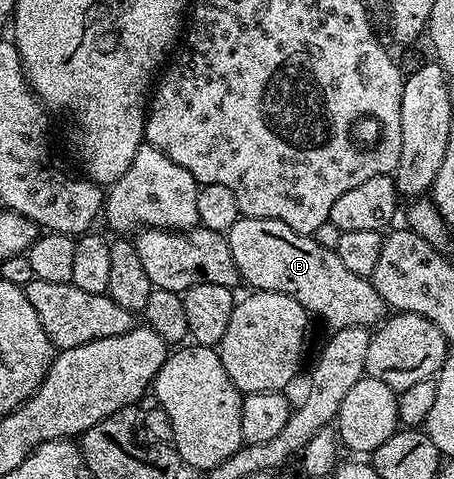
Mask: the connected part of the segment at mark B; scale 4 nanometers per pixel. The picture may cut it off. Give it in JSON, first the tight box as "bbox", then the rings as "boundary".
{"bbox":[225,217,387,329],"boundary":[[[240,217],[236,225],[225,232],[225,237],[243,284],[251,283],[251,288],[259,291],[284,293],[300,301],[311,316],[319,315],[330,329],[370,329],[387,314],[386,302],[367,276],[351,273],[336,252],[324,249],[313,235],[301,235],[296,229],[288,229],[284,221]]]}

